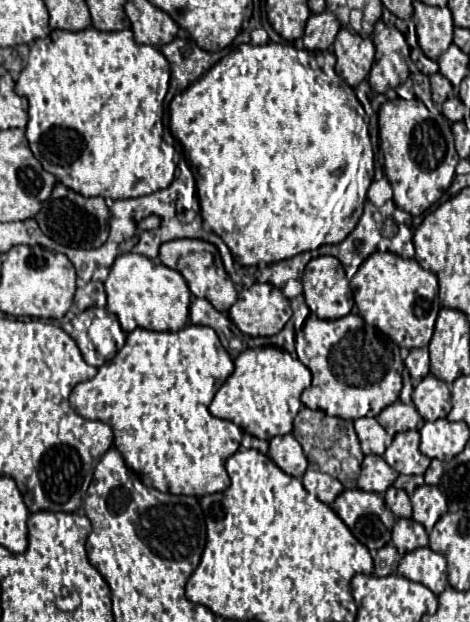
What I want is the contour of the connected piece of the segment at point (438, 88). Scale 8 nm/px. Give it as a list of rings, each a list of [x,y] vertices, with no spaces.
[[[439,72],[430,75],[429,79],[430,83],[432,83],[432,101],[442,105],[452,92],[452,84],[444,75],[440,75]]]

